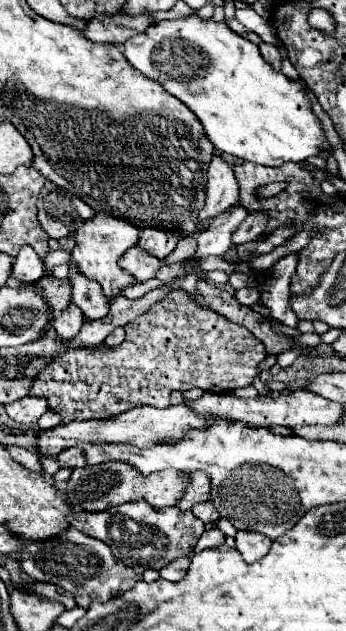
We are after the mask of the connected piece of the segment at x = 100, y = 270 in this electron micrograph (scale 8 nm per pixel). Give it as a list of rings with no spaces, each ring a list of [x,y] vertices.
[[[97,213],[91,221],[85,221],[75,231],[75,249],[71,257],[89,279],[95,279],[103,287],[105,297],[111,301],[115,297],[121,297],[121,289],[127,289],[133,285],[135,277],[131,277],[127,271],[123,273],[123,269],[119,267],[119,257],[127,249],[131,249],[137,243],[137,239],[139,239],[139,229],[129,221],[119,221],[117,217]]]

